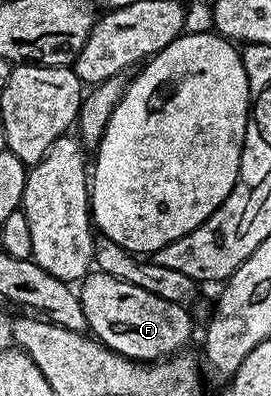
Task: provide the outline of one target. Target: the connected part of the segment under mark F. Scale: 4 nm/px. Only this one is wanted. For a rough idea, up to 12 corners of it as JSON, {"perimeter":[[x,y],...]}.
{"perimeter":[[94,270],[80,280],[92,338],[139,363],[193,335],[182,304]]}

